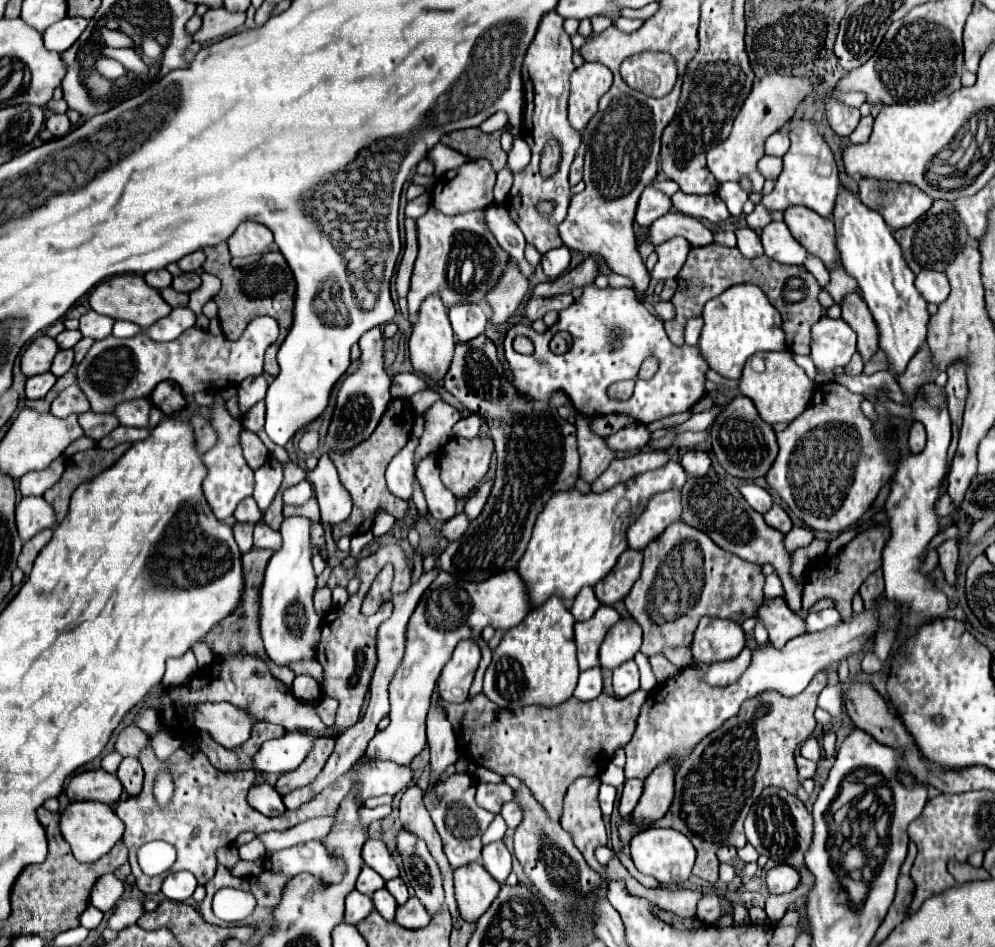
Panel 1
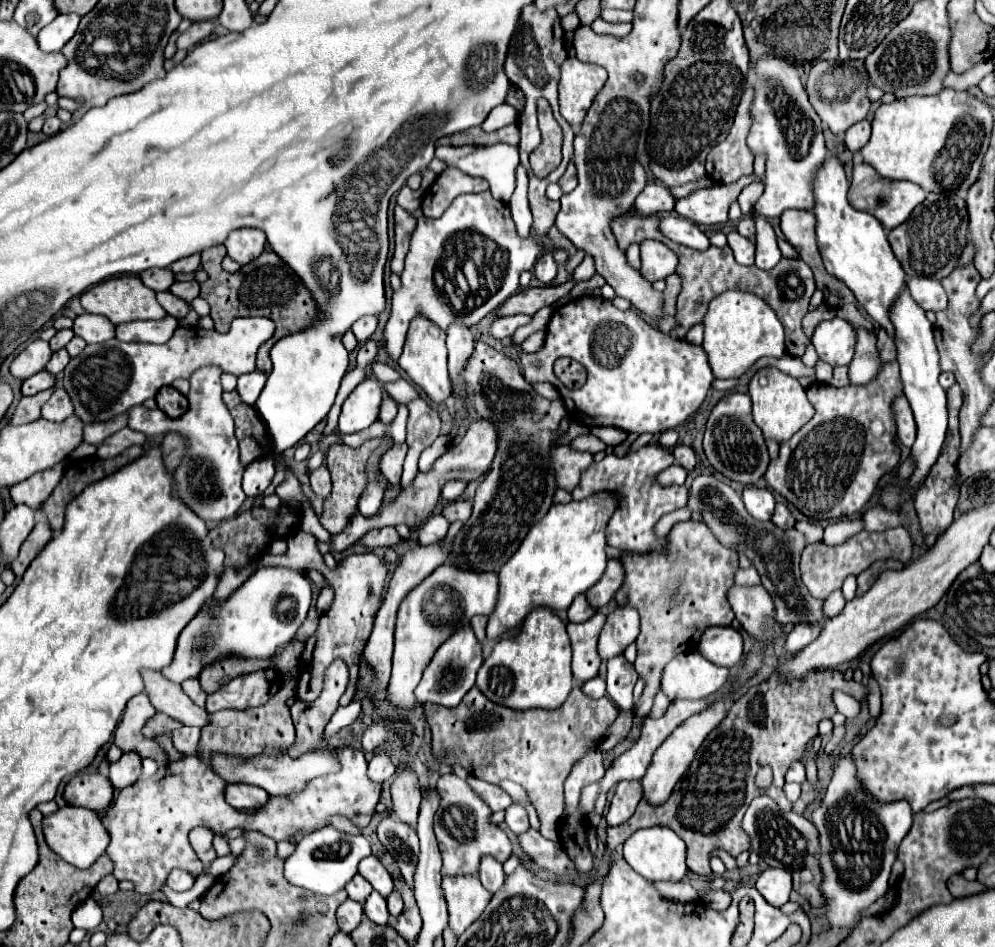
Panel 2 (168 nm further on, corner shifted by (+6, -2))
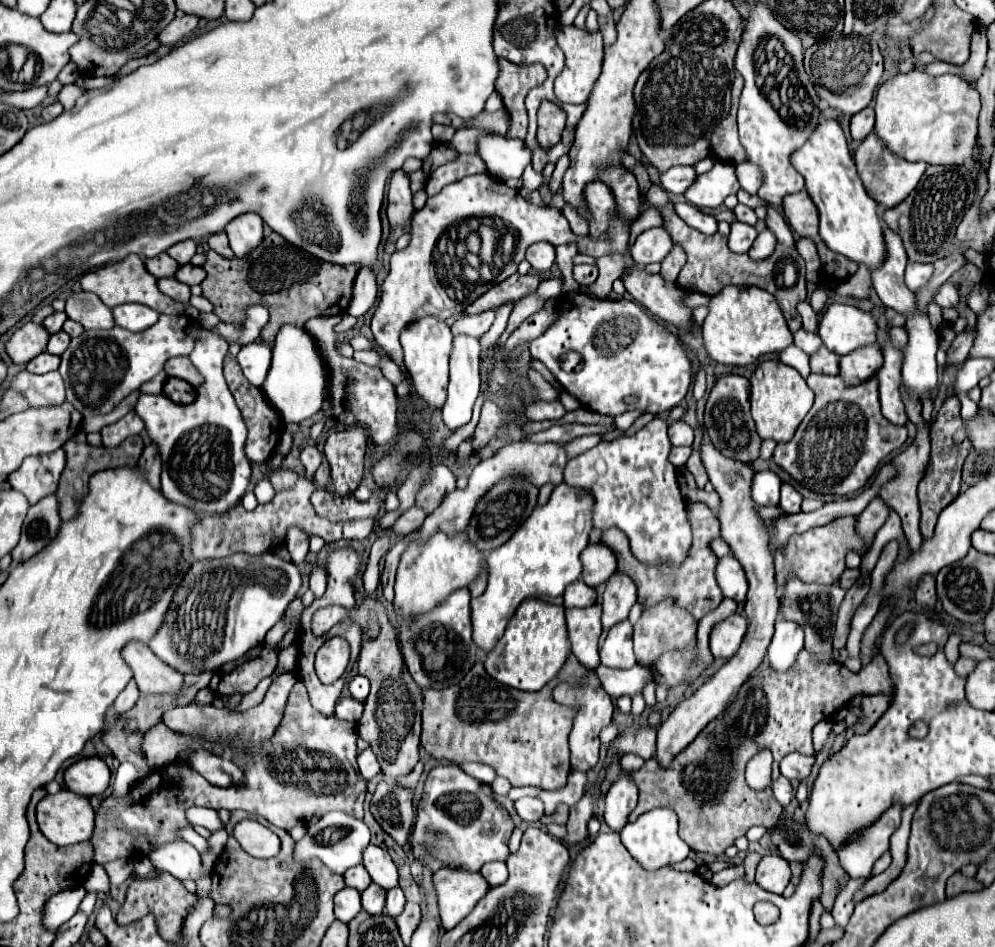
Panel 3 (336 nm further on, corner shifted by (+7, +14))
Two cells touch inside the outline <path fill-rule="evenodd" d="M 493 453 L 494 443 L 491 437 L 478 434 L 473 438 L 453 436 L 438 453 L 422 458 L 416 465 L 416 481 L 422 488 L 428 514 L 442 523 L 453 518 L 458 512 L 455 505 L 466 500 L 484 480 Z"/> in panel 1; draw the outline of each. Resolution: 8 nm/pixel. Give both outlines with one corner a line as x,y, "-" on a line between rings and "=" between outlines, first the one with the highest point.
478,434
473,438
452,437
436,453
440,478
446,488
449,488
458,502
468,498
470,493
482,483
489,470
489,464
494,453
494,443
490,436
=
430,454
417,463
416,481
422,488
428,514
435,520
445,523
456,515
458,508
455,509
455,505
458,506
459,502
441,481
438,457
435,454

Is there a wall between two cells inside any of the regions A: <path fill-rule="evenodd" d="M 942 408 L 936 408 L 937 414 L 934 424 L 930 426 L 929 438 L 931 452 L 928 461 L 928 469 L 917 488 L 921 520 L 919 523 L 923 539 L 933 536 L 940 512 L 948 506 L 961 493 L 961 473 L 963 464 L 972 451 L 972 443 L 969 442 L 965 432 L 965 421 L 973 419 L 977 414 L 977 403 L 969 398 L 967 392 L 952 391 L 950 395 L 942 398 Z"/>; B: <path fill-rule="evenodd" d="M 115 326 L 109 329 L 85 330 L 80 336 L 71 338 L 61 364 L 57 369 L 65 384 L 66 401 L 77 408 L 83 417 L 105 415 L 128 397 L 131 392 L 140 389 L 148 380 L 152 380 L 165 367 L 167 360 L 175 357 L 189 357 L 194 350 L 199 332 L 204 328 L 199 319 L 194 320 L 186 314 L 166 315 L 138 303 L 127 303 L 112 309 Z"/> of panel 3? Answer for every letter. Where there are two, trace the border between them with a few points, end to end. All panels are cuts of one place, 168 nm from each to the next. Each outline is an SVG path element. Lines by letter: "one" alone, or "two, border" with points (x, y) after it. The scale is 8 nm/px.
A: two, border (956, 394), (960, 403), (960, 416), (964, 421)
B: two, border (161, 315), (152, 325), (140, 331), (131, 331), (117, 324), (115, 325)

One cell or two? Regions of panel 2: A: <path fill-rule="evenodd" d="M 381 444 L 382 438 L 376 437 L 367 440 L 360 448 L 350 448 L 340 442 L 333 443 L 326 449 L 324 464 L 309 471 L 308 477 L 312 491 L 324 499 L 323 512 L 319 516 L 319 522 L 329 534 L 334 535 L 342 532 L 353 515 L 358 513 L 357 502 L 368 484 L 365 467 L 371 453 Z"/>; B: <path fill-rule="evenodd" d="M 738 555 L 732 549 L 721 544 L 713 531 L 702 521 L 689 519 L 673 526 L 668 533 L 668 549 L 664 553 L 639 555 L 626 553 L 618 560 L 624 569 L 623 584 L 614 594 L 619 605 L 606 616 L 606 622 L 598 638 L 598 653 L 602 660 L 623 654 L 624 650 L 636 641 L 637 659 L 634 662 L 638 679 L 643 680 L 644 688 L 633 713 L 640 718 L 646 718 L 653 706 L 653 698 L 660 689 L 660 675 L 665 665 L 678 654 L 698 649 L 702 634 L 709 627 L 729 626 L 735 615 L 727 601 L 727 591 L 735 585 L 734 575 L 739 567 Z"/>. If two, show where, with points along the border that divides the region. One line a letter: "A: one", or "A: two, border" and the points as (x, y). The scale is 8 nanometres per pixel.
A: two, border (325, 462), (331, 486), (329, 493), (323, 498)
B: two, border (619, 605), (629, 603), (638, 613), (639, 630), (635, 638), (636, 640)

